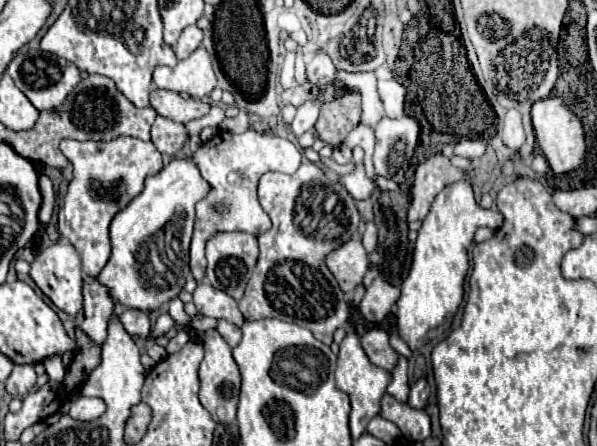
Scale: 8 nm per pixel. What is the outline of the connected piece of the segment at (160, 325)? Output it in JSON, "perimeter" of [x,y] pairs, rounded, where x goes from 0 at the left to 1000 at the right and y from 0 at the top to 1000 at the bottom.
{"perimeter":[[[270,704],[266,713],[263,713],[263,722],[256,726],[256,740],[253,740],[253,753],[266,753],[266,749],[276,749],[280,740],[286,740],[293,731],[293,722],[290,722],[290,713],[283,709],[283,704]]]}

